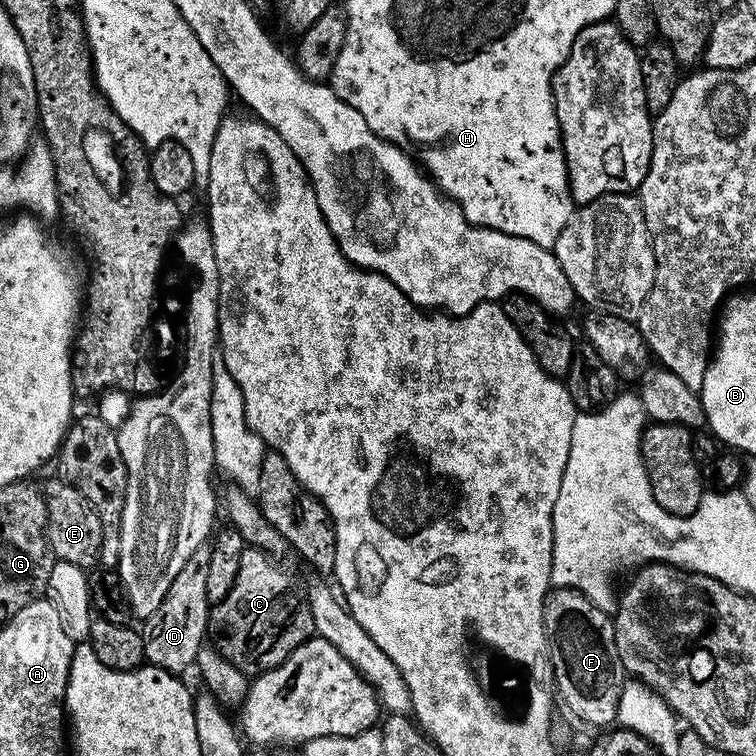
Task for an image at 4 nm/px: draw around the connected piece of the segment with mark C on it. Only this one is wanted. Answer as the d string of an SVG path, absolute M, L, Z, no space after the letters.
M245 547L238 562L238 578L222 602L211 605L207 639L228 662L234 662L249 678L274 670L298 646L313 639L316 627L305 589L271 555Z

